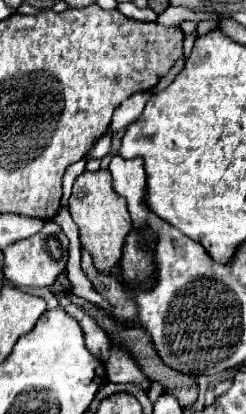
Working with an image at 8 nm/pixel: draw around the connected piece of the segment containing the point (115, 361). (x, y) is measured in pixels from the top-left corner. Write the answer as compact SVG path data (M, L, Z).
M112 344L112 354L106 366L106 376L110 382L138 382L144 390L148 390L150 386L148 378L144 378L142 370L138 370L132 358L128 358L128 354L124 354L124 350L120 350L114 344Z

